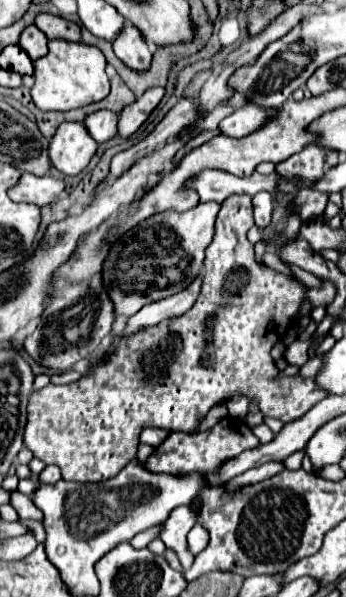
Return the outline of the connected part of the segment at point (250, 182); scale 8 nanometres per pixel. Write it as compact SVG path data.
M205 170L203 174L199 174L191 182L187 182L187 186L195 188L199 192L201 202L211 202L211 200L223 202L231 194L255 196L261 190L275 192L279 182L281 182L281 178L275 172L269 176L261 176L255 172L251 176L239 178L239 176L221 172L221 170Z

